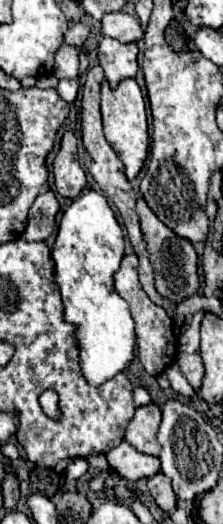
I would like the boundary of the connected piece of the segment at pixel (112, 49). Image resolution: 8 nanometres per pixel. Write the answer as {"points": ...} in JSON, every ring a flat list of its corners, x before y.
{"points":[[104,36,98,46,100,66,106,72,106,80,110,88,116,88,120,80,134,78,138,72,138,46,136,44,122,44,110,36]]}

